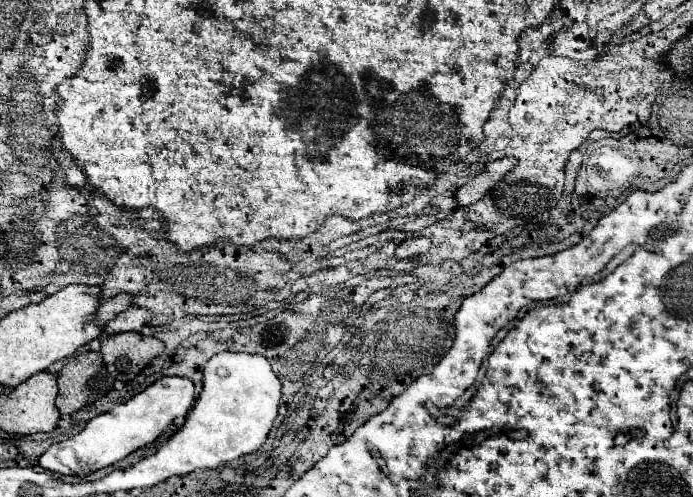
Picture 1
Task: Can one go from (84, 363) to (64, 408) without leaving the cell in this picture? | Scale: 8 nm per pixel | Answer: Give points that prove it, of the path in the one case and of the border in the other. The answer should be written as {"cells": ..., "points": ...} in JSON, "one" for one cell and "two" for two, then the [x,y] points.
{"cells":"one","points":[[78,386]]}

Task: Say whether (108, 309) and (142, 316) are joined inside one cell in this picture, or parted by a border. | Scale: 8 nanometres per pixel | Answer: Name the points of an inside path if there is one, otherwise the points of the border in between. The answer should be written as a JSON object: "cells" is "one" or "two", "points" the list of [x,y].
{"cells":"two","points":[[102,327],[113,320],[115,316],[121,314],[121,312],[128,310],[132,305]]}

